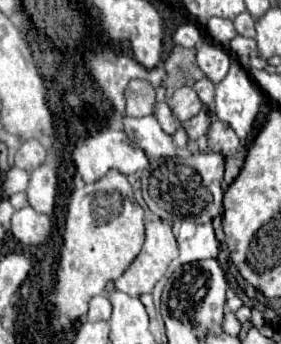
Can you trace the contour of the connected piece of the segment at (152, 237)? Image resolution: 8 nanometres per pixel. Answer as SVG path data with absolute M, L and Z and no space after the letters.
M153 220L145 224L145 242L133 264L115 280L117 290L137 298L143 292L151 292L163 278L169 262L177 256L177 240L171 224Z

